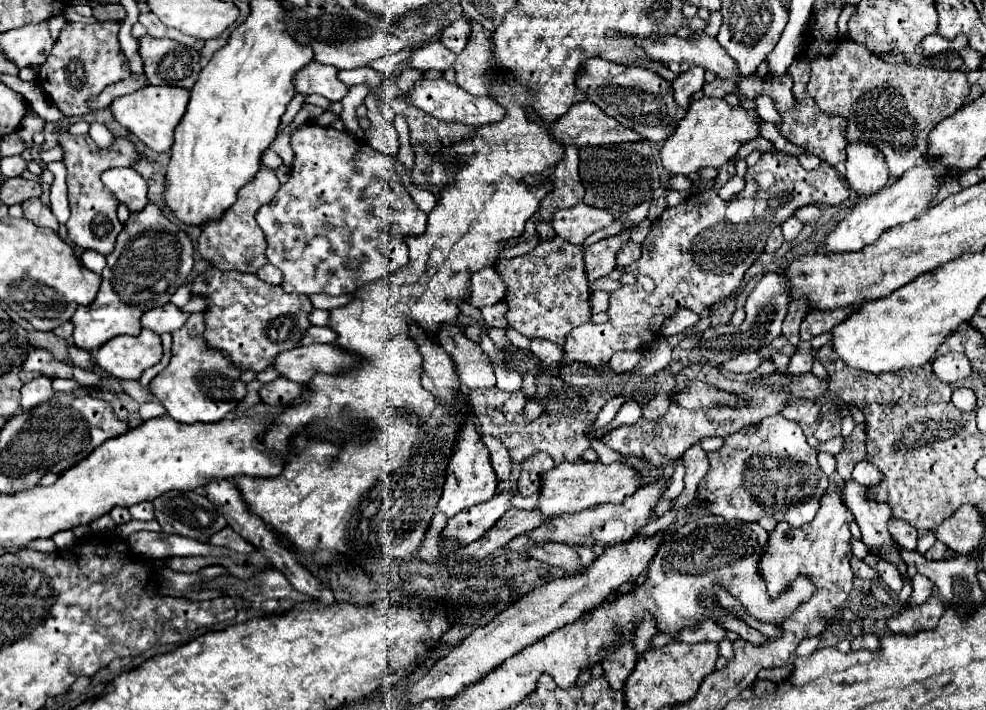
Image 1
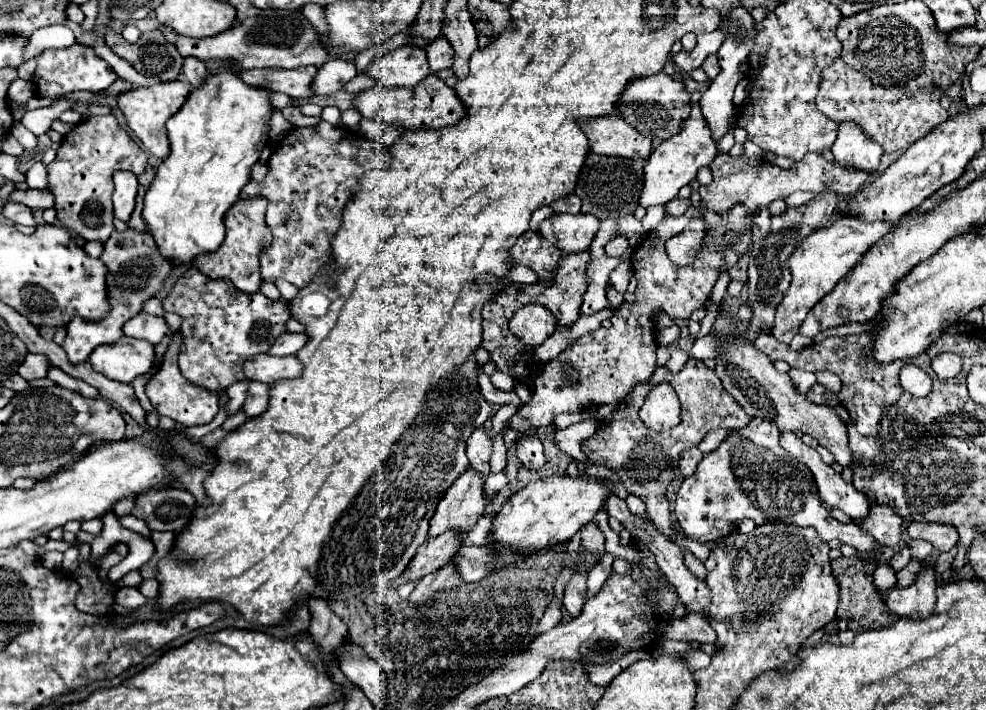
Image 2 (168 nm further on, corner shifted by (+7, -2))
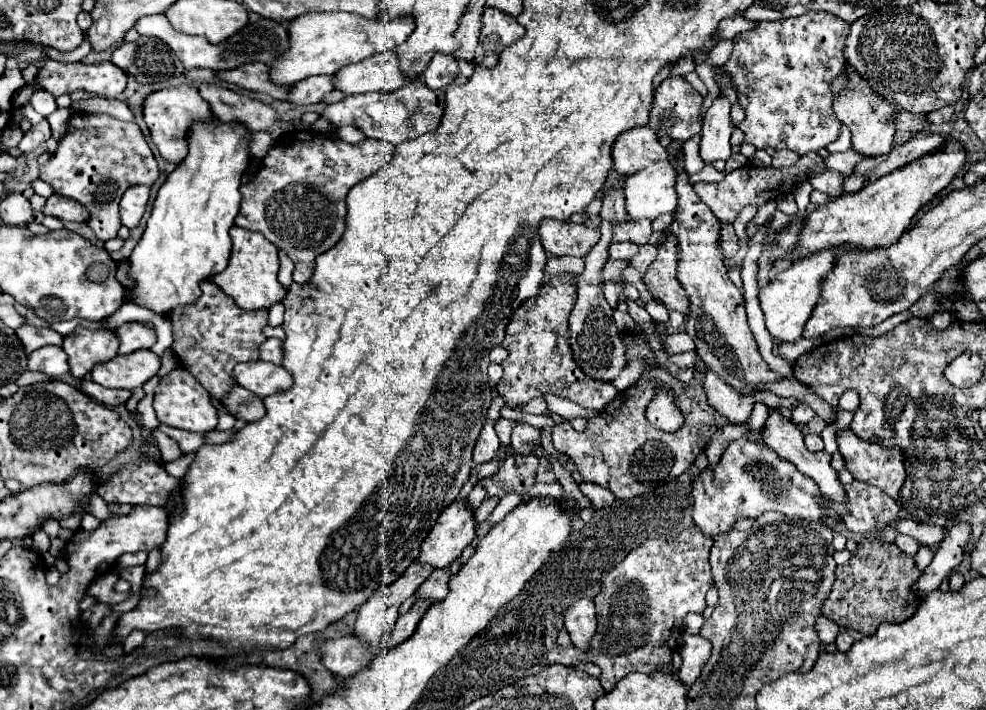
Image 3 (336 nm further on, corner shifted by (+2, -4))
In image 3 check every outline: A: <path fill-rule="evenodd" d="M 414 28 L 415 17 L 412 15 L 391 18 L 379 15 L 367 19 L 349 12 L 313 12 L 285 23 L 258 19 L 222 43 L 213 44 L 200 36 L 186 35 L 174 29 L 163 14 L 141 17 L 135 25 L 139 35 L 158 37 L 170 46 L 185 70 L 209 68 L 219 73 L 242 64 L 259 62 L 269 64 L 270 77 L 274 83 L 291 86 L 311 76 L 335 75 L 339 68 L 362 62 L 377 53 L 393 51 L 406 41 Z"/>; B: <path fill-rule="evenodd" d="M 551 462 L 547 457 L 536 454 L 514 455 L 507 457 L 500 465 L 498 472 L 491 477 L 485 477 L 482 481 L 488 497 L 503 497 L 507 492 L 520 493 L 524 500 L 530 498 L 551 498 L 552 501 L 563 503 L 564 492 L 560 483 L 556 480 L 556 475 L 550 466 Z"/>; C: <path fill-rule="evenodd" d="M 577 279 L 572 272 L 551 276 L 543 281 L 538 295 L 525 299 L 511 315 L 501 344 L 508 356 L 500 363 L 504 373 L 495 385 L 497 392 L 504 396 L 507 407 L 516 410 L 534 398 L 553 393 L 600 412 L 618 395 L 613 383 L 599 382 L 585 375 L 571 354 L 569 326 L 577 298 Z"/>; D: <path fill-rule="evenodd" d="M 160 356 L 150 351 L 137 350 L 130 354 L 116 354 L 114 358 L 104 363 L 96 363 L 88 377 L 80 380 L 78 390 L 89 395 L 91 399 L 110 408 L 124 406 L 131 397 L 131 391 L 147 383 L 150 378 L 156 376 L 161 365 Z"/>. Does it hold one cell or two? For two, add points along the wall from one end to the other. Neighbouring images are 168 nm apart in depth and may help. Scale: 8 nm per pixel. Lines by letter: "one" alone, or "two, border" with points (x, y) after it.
A: two, border (289, 22), (287, 27), (289, 49), (274, 61), (268, 63)
B: one
C: one
D: two, border (88, 377), (103, 386), (125, 388), (130, 392)

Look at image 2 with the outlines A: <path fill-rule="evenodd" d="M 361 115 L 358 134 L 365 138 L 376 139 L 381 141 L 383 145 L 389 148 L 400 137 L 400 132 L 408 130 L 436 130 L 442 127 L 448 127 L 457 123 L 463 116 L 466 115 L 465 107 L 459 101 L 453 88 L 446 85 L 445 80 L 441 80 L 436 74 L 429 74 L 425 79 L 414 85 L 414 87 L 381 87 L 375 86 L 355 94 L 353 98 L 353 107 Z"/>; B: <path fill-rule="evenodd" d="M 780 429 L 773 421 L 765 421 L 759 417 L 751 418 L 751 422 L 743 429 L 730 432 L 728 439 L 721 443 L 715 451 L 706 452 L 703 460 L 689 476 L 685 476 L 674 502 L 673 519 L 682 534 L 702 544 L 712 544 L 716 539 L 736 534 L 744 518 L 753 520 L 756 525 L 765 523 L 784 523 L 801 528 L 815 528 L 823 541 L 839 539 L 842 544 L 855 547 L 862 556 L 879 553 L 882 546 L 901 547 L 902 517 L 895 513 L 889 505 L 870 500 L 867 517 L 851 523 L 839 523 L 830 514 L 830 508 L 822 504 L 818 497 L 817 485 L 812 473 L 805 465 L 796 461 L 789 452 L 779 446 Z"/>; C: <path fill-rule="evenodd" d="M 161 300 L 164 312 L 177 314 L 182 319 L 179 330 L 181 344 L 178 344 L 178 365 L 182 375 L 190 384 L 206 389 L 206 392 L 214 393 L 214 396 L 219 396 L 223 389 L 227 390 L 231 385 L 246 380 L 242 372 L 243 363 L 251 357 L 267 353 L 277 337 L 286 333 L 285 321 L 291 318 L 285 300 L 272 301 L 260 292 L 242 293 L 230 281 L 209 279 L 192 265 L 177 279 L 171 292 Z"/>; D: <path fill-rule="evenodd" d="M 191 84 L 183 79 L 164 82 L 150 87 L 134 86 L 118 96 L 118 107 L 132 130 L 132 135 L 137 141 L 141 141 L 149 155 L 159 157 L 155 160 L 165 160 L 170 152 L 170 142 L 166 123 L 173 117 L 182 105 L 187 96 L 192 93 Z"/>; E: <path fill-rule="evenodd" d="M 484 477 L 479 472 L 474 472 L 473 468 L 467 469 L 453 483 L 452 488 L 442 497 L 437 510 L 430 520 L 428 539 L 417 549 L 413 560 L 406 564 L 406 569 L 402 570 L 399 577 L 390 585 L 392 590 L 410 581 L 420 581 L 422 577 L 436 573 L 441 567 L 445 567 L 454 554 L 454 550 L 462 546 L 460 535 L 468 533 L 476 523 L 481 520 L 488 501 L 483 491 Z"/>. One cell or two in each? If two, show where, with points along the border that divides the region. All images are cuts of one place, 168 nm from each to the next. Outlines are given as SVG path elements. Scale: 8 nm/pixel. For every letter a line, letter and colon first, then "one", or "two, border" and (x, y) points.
A: two, border (363, 119), (376, 120), (388, 127), (395, 128), (399, 132)
B: two, border (856, 522), (855, 524), (862, 532), (871, 536), (881, 546)
C: one
D: one
E: two, border (459, 535), (455, 531), (450, 530), (428, 538)

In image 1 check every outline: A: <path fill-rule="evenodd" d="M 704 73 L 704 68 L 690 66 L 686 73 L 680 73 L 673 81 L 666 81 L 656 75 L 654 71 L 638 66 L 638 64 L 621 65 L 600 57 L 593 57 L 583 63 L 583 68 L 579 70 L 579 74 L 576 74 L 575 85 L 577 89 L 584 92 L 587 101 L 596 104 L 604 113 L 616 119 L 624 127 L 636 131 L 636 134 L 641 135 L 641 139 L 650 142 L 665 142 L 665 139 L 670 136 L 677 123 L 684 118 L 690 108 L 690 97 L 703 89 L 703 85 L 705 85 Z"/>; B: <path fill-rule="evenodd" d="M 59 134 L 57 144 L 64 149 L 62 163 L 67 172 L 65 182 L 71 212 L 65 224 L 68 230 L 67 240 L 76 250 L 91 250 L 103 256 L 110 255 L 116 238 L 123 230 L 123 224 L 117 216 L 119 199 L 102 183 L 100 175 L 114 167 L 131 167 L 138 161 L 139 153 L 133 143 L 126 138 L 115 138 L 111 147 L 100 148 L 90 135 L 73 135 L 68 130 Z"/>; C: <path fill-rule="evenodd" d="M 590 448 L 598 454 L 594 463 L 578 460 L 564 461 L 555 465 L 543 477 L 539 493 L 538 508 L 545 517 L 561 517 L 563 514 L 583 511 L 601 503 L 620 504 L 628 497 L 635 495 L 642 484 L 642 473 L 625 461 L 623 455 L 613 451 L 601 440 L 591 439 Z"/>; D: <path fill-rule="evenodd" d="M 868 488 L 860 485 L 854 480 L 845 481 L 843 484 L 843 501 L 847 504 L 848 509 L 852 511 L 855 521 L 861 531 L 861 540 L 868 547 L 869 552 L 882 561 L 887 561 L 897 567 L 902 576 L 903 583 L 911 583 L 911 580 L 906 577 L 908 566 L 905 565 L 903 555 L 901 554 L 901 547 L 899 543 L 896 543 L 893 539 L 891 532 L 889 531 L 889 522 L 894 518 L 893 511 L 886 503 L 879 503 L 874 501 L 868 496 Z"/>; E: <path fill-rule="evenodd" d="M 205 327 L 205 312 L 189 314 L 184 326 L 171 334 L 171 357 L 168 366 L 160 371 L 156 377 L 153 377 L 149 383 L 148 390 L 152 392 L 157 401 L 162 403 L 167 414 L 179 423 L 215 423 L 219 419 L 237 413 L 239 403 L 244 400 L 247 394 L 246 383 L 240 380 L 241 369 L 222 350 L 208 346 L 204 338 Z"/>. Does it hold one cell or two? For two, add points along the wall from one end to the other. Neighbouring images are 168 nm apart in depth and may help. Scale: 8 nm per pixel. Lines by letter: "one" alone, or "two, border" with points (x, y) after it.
A: two, border (671, 81), (670, 86), (674, 102), (686, 110)
B: one
C: two, border (597, 461), (599, 460), (604, 463), (616, 460), (625, 461)
D: one
E: one

